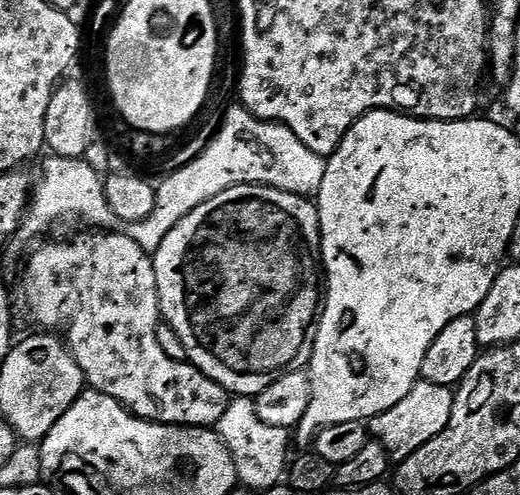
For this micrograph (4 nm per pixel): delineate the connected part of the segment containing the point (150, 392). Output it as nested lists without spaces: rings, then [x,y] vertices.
[[[124,231],[82,232],[86,233],[74,233],[71,237],[60,238],[59,241],[43,240],[37,246],[39,249],[26,261],[26,270],[22,273],[22,301],[26,304],[26,309],[30,312],[31,319],[38,324],[37,328],[42,331],[61,331],[64,334],[67,349],[70,350],[70,353],[76,359],[82,374],[86,376],[86,385],[96,390],[97,393],[103,393],[112,399],[116,399],[121,403],[123,409],[129,409],[130,412],[142,417],[145,421],[155,421],[161,425],[217,426],[220,415],[224,415],[224,411],[230,406],[231,394],[227,393],[224,387],[220,387],[212,379],[208,379],[208,375],[201,373],[189,361],[168,359],[168,355],[164,355],[164,351],[160,347],[160,342],[156,340],[156,331],[160,324],[160,310],[158,308],[158,288],[156,287],[153,256],[146,253],[144,247],[140,247],[140,243],[133,241]]]

